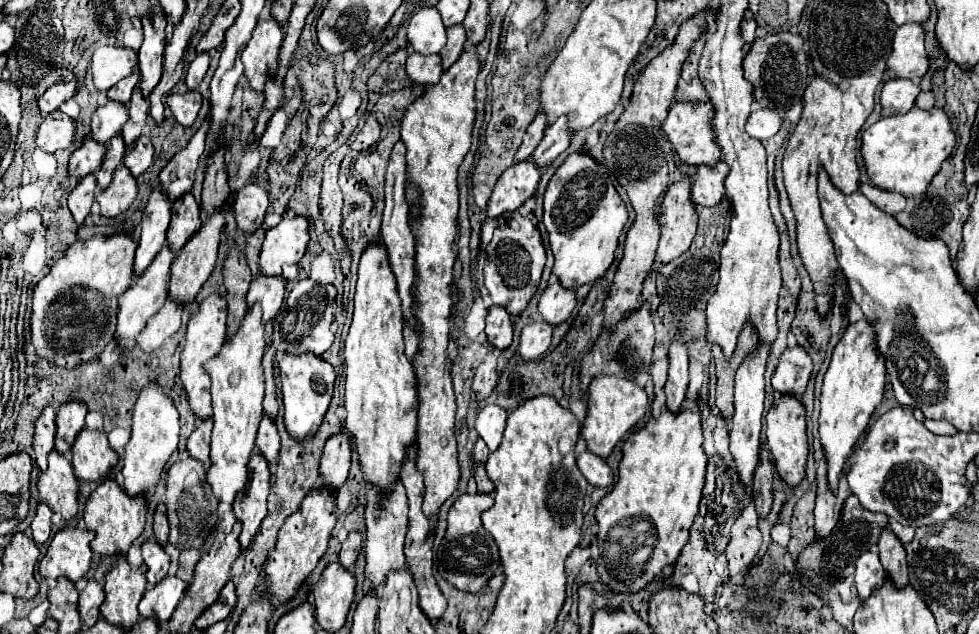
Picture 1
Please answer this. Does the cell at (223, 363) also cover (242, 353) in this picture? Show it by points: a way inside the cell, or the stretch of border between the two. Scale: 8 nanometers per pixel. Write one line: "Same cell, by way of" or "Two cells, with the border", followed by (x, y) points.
Same cell, by way of (232, 356)

